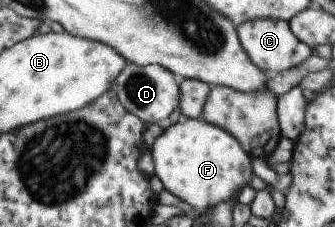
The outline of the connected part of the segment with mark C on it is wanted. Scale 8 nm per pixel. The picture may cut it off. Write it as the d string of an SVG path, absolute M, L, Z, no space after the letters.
M252 19L244 21L235 27L235 32L244 49L250 63L254 67L259 67L269 74L280 73L291 67L296 67L304 63L308 56L314 53L311 47L298 41L295 35L292 35L288 22L282 19Z

